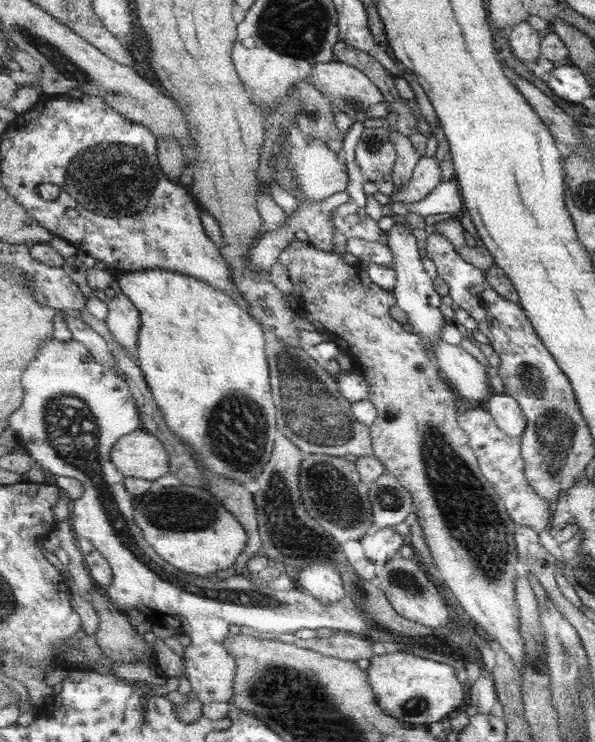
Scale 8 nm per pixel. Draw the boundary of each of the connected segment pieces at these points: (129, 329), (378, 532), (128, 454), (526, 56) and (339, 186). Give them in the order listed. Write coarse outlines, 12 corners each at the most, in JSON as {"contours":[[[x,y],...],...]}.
{"contours":[[[122,291],[106,300],[115,341],[137,357],[139,309]],[[374,529],[359,542],[365,556],[382,567],[399,554],[403,534]],[[143,428],[115,444],[111,462],[152,481],[171,470],[165,444]],[[528,22],[511,27],[508,41],[522,62],[542,56],[542,38]],[[321,139],[292,148],[294,182],[311,203],[346,193],[344,159]]]}

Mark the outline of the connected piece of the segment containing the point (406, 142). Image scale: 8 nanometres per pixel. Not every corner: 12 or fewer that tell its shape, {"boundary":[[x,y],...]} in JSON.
{"boundary":[[386,126],[398,150],[392,179],[396,190],[410,182],[423,156],[410,137]]}

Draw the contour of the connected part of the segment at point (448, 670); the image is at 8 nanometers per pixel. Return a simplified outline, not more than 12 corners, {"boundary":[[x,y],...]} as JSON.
{"boundary":[[397,651],[367,672],[382,710],[411,726],[467,700],[453,666]]}

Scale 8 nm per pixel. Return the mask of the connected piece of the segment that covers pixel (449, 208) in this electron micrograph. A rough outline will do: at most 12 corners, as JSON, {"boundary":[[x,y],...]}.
{"boundary":[[443,180],[419,202],[395,202],[401,220],[409,213],[460,216],[466,206],[460,185]]}

